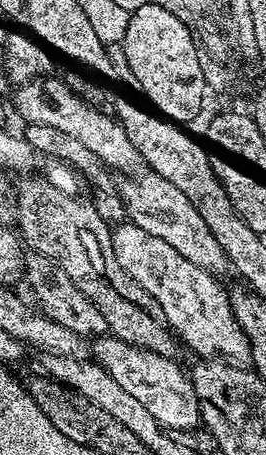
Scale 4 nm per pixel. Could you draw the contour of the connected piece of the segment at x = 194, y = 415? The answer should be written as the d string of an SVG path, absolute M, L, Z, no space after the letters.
M101 334L92 341L92 359L104 368L127 394L139 398L139 402L170 433L180 434L196 429L201 424L201 407L193 389L190 375L176 364L176 359L159 356L146 348L125 344L112 334Z

